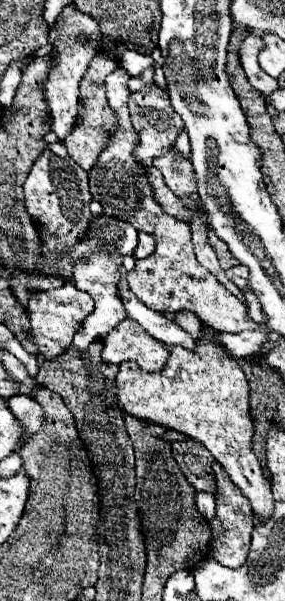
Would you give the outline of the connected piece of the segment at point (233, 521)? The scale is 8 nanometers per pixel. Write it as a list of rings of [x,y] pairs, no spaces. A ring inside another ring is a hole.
[[[213,461],[213,471],[217,475],[217,497],[216,515],[223,525],[223,533],[217,537],[217,541],[213,541],[211,547],[211,557],[215,561],[219,561],[225,567],[241,567],[247,559],[251,545],[251,533],[253,530],[253,512],[251,503],[247,501],[247,497],[241,493],[239,487],[235,487],[235,483],[227,477],[227,471],[219,465],[219,461]]]

